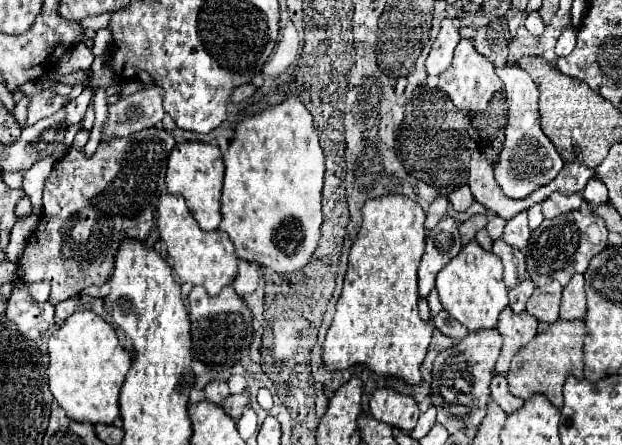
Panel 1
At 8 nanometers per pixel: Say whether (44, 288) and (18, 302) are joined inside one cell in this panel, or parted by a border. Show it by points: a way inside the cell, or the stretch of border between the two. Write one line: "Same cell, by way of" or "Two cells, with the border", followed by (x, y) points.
Two cells, with the border (13, 287), (15, 285), (25, 285), (25, 288), (28, 289), (35, 301), (40, 303), (49, 301)

